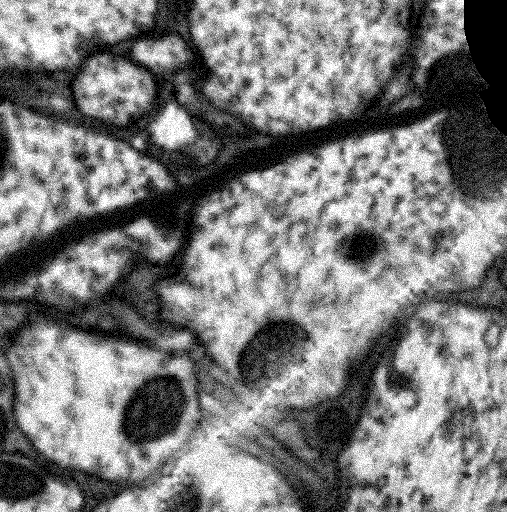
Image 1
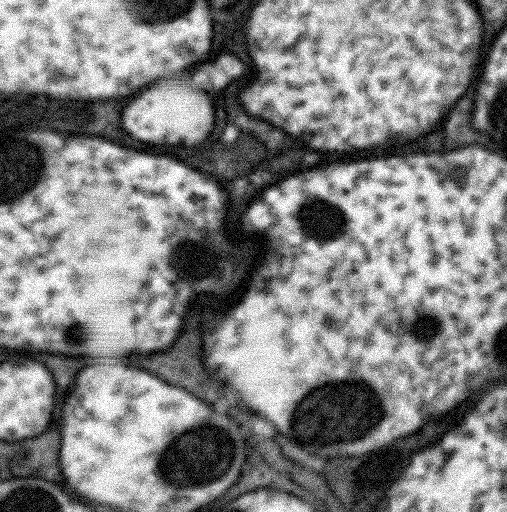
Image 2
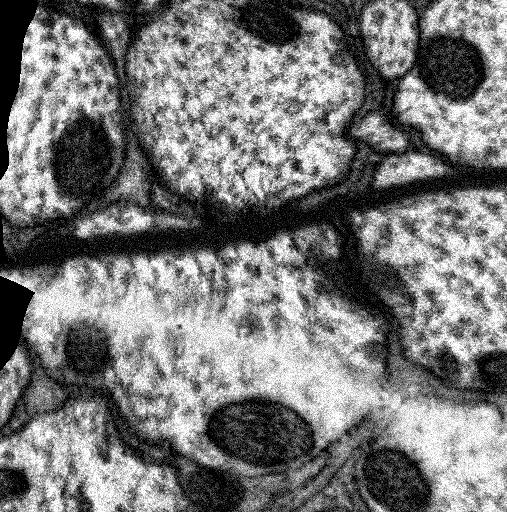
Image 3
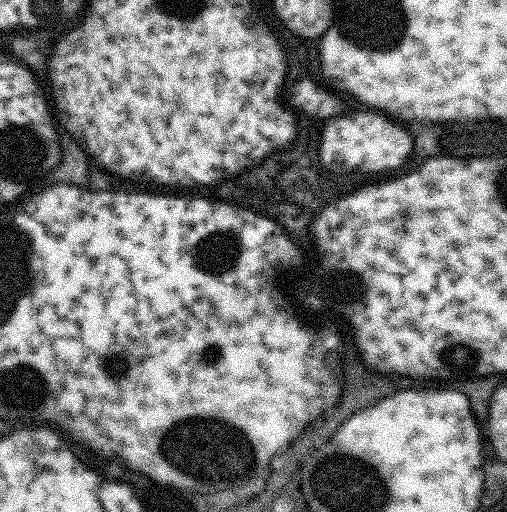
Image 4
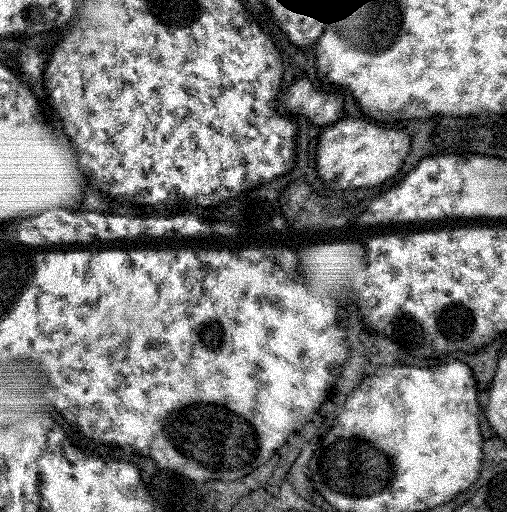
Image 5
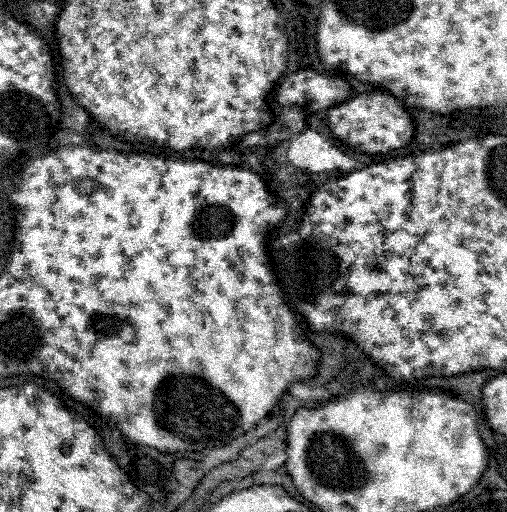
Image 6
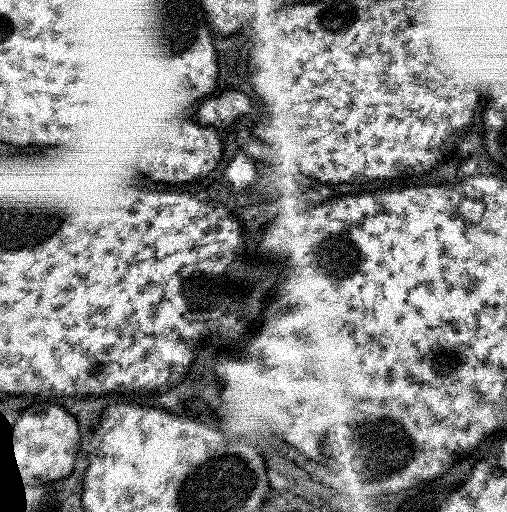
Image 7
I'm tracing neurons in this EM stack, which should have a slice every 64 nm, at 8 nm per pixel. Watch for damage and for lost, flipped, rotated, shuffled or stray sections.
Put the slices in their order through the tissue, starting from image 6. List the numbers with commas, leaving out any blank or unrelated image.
6, 1, 7, 2, 4, 3, 5

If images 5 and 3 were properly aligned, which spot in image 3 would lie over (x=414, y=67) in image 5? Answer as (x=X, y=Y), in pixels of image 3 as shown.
(x=492, y=122)

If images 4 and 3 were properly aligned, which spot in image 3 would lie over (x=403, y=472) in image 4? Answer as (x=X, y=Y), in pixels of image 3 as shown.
(x=442, y=474)

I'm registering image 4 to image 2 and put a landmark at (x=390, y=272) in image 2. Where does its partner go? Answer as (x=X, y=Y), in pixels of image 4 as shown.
(x=147, y=306)

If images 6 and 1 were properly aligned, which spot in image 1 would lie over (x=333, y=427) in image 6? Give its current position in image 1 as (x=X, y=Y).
(x=155, y=371)

